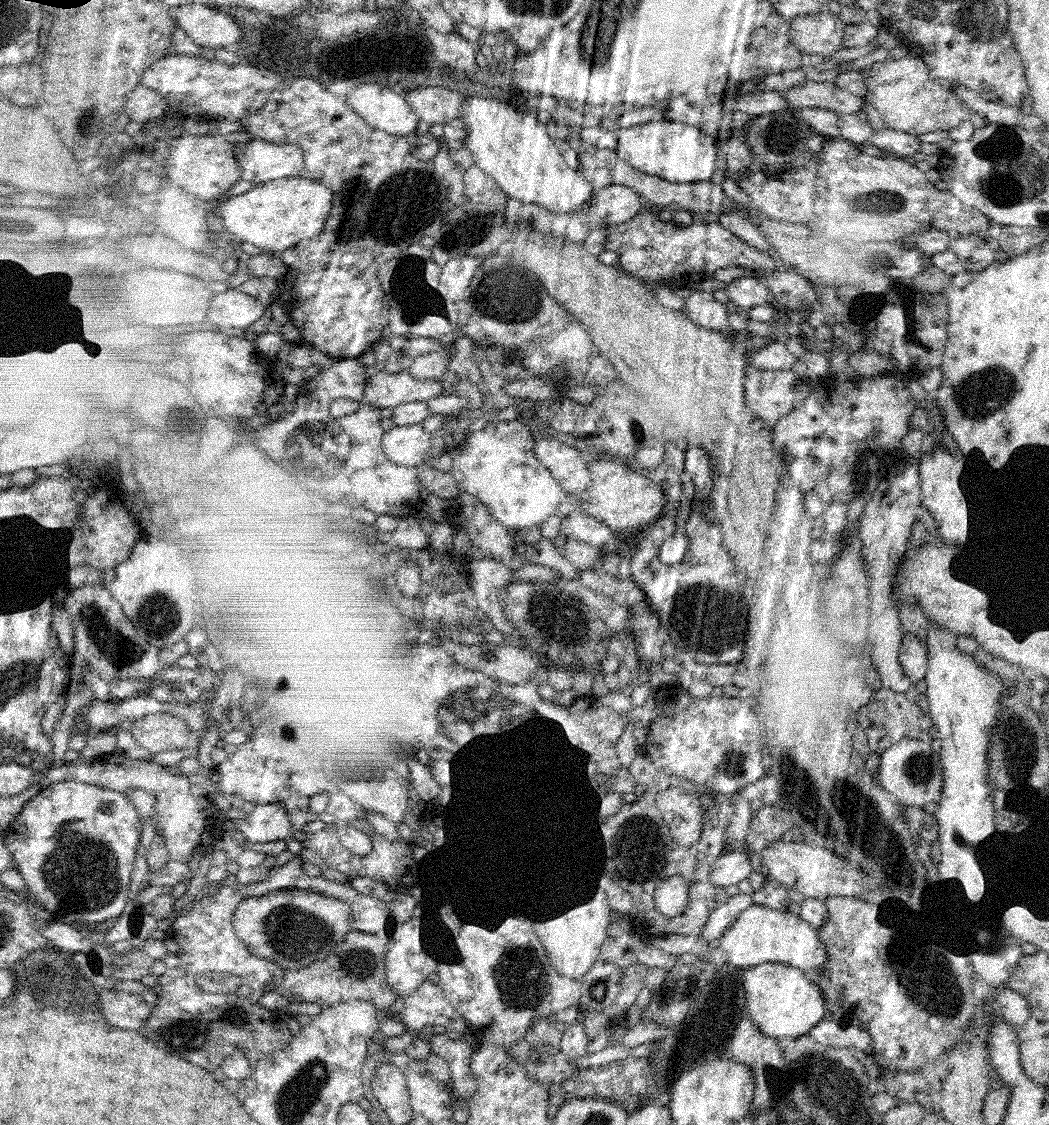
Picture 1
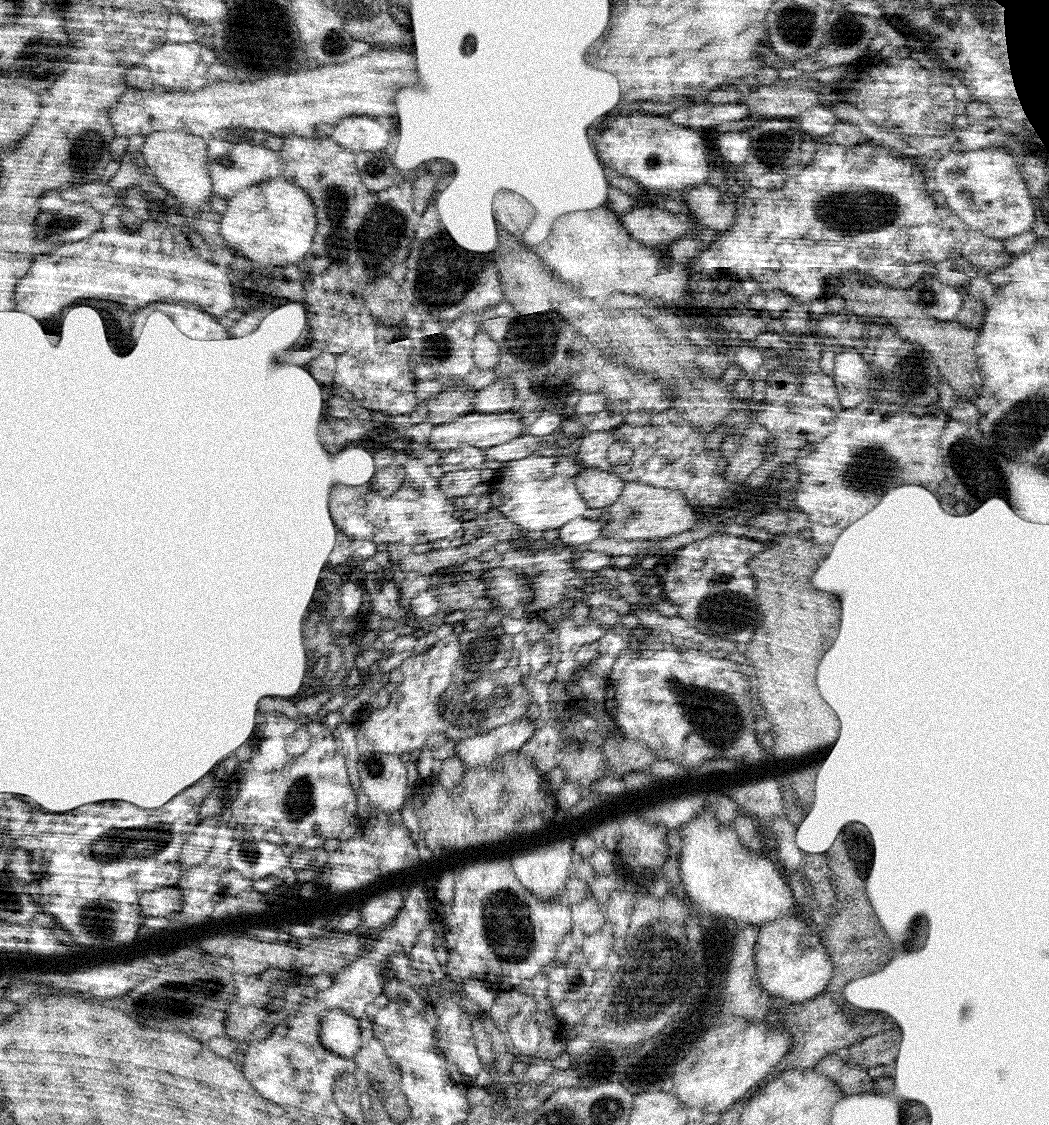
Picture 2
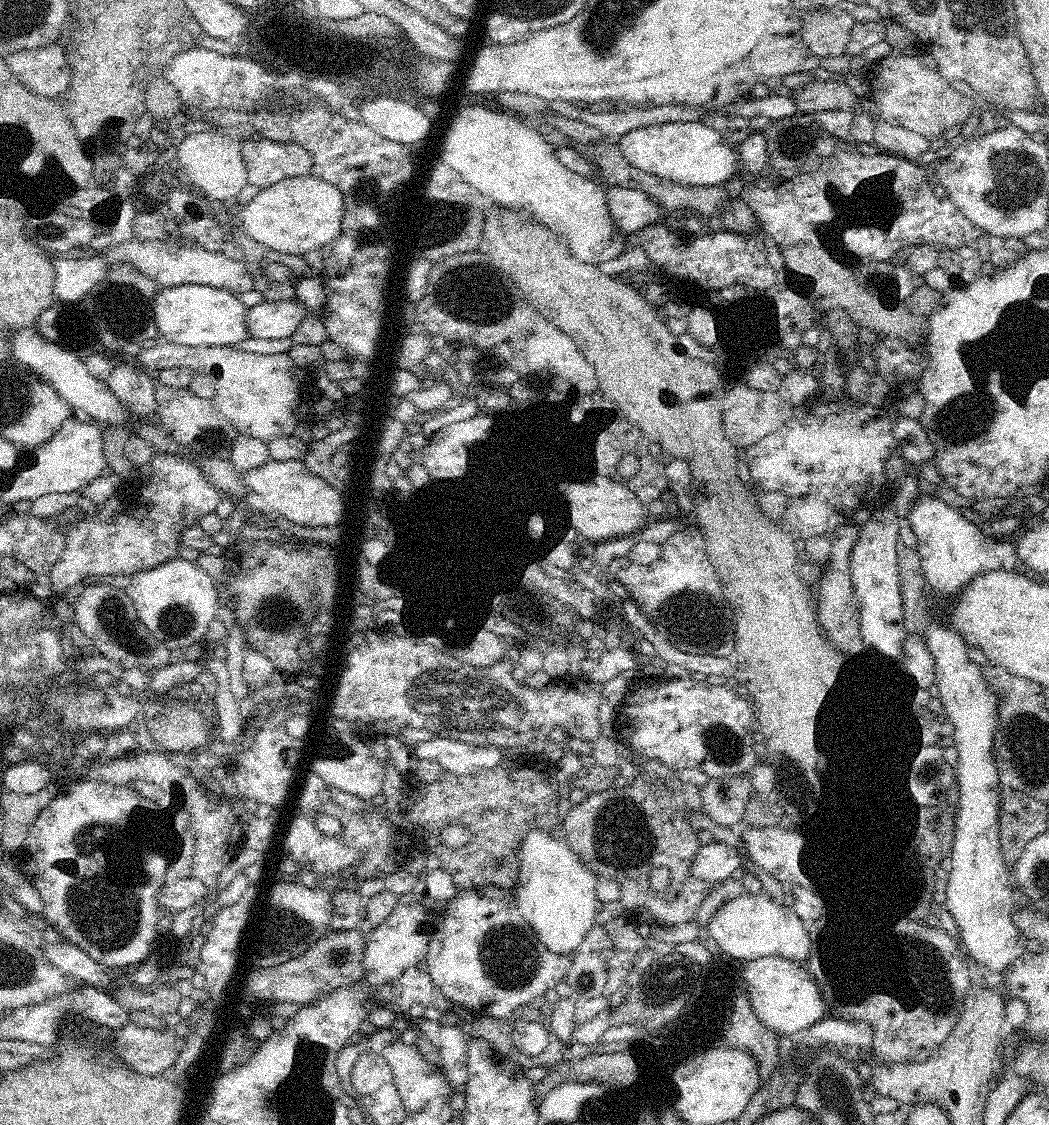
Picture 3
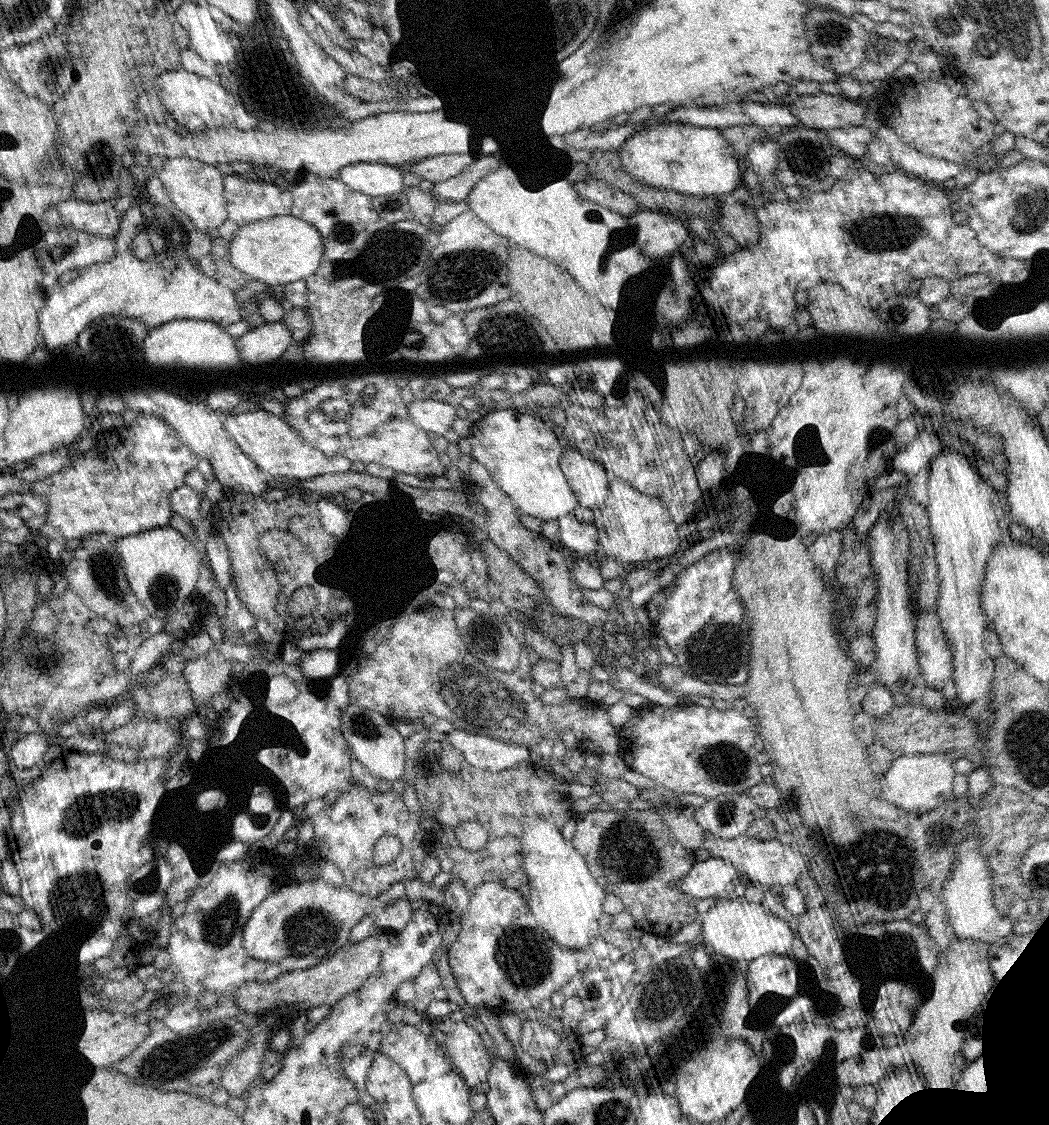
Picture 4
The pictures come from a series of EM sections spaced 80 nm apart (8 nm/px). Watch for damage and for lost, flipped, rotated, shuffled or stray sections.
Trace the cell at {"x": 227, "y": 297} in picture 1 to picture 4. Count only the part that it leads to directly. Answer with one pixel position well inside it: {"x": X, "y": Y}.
{"x": 263, "y": 346}

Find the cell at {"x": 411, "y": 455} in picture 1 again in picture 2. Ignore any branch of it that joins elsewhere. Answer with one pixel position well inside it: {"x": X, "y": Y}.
{"x": 457, "y": 483}

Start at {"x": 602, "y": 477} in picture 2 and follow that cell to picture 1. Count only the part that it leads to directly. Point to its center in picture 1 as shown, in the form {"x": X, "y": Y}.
{"x": 571, "y": 468}

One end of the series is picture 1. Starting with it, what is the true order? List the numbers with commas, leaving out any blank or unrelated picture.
1, 3, 4, 2

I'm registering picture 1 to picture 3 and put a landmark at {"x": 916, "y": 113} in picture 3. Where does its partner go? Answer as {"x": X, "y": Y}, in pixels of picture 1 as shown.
{"x": 911, "y": 113}

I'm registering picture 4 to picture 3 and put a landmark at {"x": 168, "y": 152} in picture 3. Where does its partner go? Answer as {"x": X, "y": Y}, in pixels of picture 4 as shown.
{"x": 158, "y": 173}

